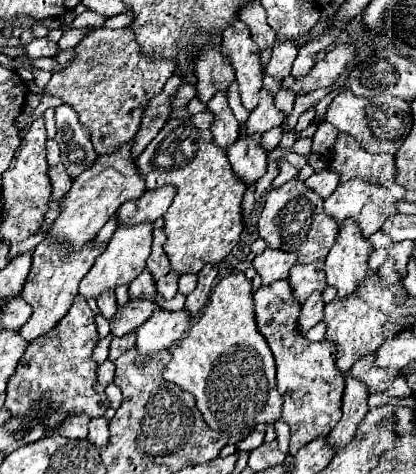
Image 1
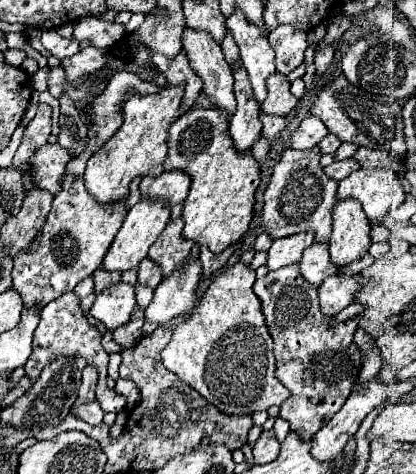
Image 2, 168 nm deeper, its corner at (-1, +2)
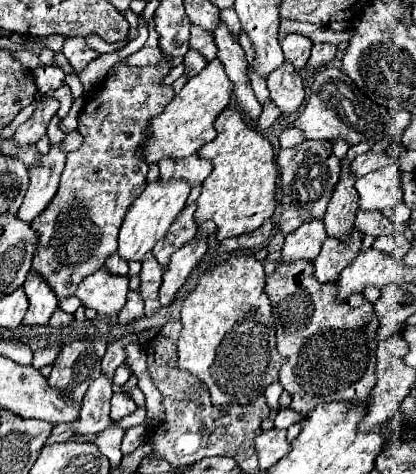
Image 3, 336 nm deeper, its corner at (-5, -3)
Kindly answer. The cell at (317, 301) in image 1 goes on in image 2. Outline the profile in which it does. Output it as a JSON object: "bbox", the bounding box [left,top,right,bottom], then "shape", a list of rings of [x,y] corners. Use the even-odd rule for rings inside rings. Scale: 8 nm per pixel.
{"bbox":[317,274,359,318],"shape":[[[359,274],[349,278],[331,276],[323,280],[323,284],[317,288],[323,316],[331,318],[347,308],[351,304],[351,298],[355,298],[355,290],[359,290]]]}

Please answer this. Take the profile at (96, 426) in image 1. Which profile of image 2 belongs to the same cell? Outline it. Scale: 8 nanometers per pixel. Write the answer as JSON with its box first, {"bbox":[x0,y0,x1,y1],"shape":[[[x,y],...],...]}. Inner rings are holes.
{"bbox":[77,402,105,426],"shape":[[[91,402],[91,404],[77,408],[77,418],[85,420],[91,426],[99,426],[103,422],[103,416],[105,416],[105,412],[101,410],[101,406],[97,402]]]}

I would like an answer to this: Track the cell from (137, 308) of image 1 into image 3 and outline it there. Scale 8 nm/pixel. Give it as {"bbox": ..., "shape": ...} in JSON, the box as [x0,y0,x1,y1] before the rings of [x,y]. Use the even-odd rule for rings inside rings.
{"bbox":[75,267,129,317],"shape":[[[101,267],[95,273],[87,275],[75,291],[83,307],[91,307],[99,315],[107,317],[115,317],[121,311],[127,293],[129,293],[129,279],[111,275],[107,267]]]}

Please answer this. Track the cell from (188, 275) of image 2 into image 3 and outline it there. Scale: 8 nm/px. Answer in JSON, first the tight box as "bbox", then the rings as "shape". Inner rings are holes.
{"bbox":[159,233,207,305],"shape":[[[199,233],[171,255],[169,265],[163,271],[163,283],[159,289],[161,305],[171,305],[175,293],[187,281],[189,273],[201,261],[205,251],[207,251],[207,233]]]}

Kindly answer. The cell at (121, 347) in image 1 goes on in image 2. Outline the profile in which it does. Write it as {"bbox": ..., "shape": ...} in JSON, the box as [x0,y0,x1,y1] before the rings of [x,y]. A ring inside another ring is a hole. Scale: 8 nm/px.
{"bbox":[113,310,145,350],"shape":[[[135,310],[135,314],[131,316],[131,322],[127,322],[127,326],[121,326],[113,332],[113,338],[115,342],[125,350],[125,348],[131,348],[135,346],[135,342],[139,342],[139,338],[143,336],[141,328],[145,324],[145,318],[143,318],[143,310]]]}

